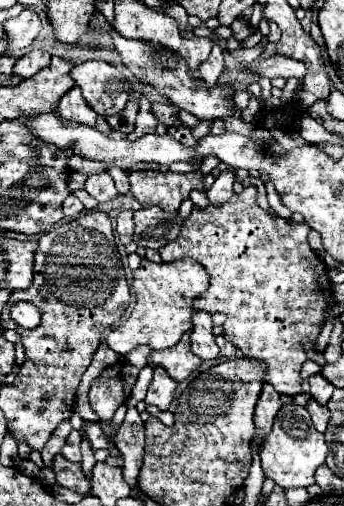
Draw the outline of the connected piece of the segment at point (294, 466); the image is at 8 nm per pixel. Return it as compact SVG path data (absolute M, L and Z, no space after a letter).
M286 403L278 411L274 419L272 433L268 435L260 457L262 457L262 469L268 479L272 479L276 485L288 489L288 487L310 487L314 485L314 473L320 465L324 465L324 459L328 455L328 447L324 441L324 435L312 427L312 419L308 411L300 405Z

